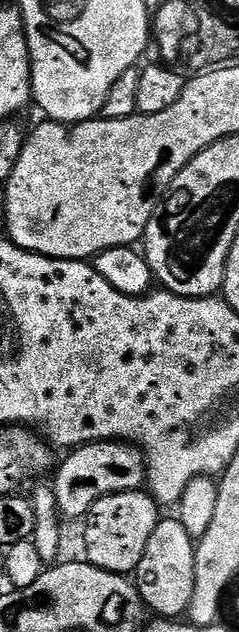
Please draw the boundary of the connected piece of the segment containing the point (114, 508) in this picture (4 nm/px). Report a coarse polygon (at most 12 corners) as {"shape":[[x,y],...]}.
{"shape":[[146,490],[101,497],[85,516],[87,562],[130,576],[160,504]]}

